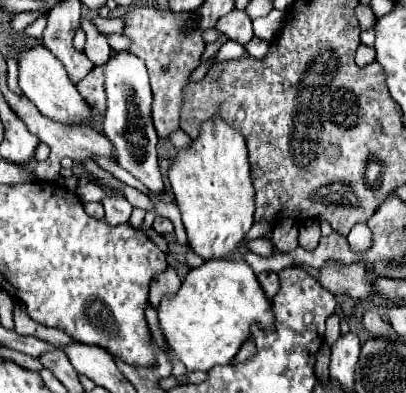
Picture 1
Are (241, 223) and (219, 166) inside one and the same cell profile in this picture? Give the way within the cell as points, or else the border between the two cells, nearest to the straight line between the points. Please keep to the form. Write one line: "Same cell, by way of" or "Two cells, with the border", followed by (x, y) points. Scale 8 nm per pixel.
Same cell, by way of (235, 197)

